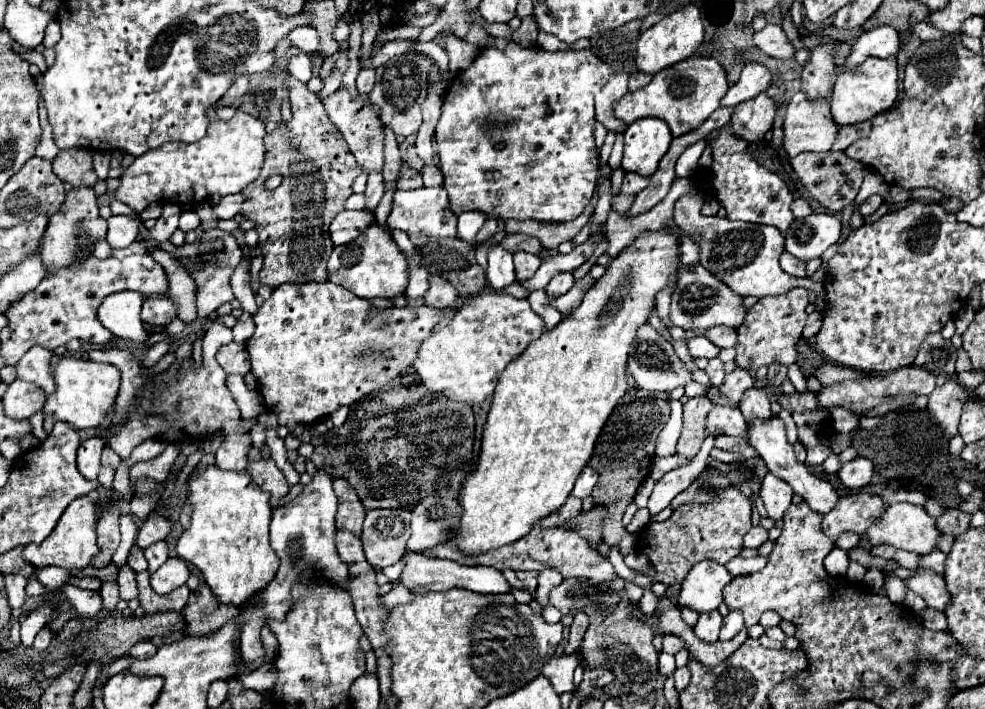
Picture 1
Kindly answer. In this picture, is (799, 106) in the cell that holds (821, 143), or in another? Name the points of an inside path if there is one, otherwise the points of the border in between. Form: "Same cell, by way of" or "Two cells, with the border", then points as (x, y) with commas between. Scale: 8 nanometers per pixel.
Same cell, by way of (820, 122)

